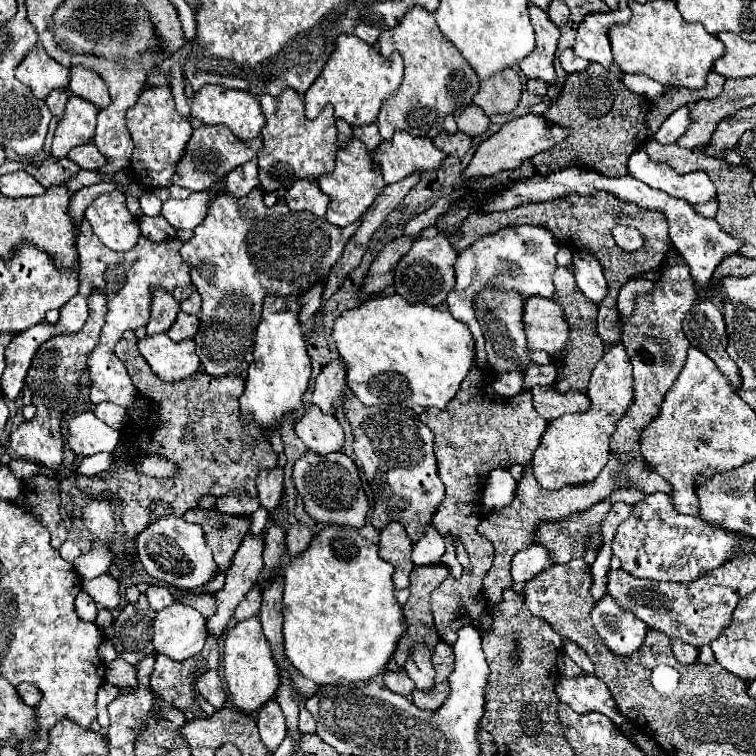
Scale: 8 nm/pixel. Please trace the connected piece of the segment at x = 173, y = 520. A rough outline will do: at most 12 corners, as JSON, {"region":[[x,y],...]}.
{"region":[[162,517],[138,535],[158,583],[206,585],[216,563],[198,523]]}

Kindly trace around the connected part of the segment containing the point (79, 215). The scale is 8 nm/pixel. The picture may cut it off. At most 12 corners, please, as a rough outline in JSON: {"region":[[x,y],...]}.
{"region":[[94,183],[72,193],[68,213],[80,229],[84,211],[92,199],[116,189],[114,183]]}

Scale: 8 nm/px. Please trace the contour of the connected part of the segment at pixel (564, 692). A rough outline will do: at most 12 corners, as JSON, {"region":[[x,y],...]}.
{"region":[[596,675],[560,679],[560,701],[576,713],[606,713],[624,735],[630,721]]}

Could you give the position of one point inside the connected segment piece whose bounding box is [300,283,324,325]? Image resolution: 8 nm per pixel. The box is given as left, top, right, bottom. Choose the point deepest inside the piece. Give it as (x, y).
(311, 302)

